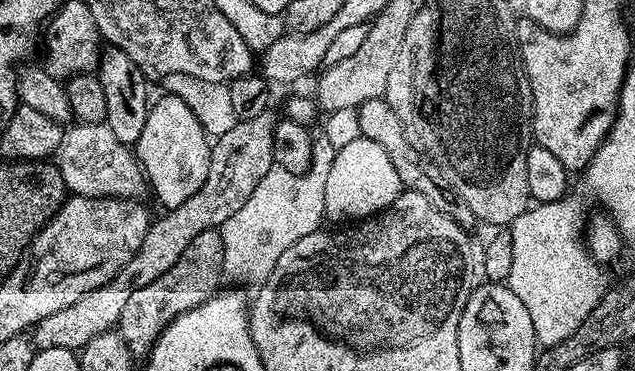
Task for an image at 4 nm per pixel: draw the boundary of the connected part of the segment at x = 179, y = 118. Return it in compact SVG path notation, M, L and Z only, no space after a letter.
M163 93L144 120L144 132L136 144L136 157L148 179L149 189L193 192L204 184L210 167L211 139L188 104L176 95Z

